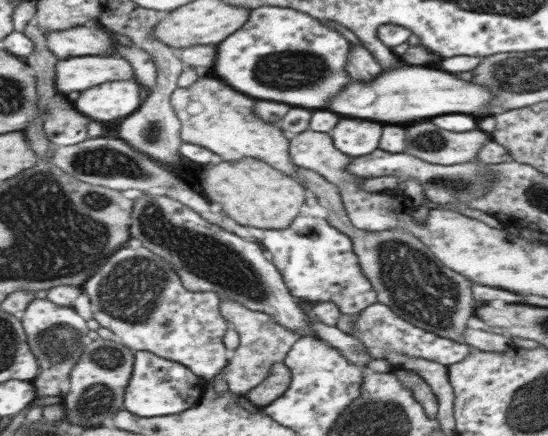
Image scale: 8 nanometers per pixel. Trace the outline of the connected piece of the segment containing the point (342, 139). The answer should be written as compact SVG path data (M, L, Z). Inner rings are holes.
M341 119L339 125L329 135L335 135L335 147L339 147L339 151L351 157L361 157L377 149L377 145L381 143L379 141L381 129L383 127L379 123Z

